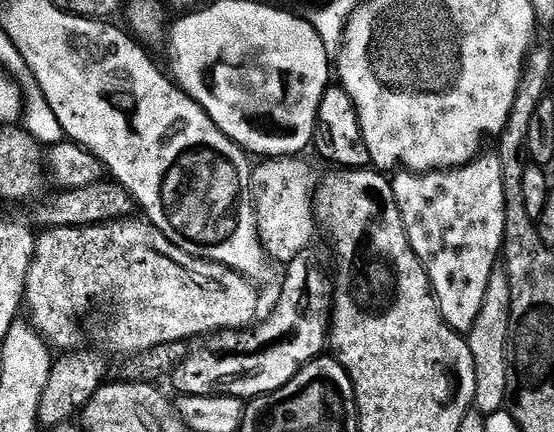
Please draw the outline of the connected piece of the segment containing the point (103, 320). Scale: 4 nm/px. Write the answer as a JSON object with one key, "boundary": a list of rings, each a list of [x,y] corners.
{"boundary":[[[125,218],[86,228],[49,228],[39,233],[22,296],[26,308],[32,311],[31,327],[53,349],[61,348],[59,351],[67,354],[95,346],[105,353],[117,352],[120,358],[127,358],[163,343],[188,342],[191,336],[244,330],[257,323],[256,311],[260,308],[257,289],[239,272],[186,254],[147,219],[136,219]]]}

